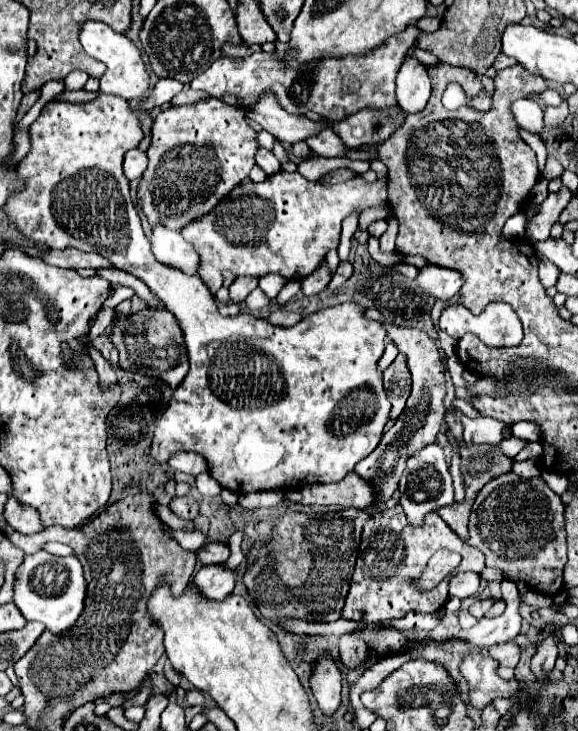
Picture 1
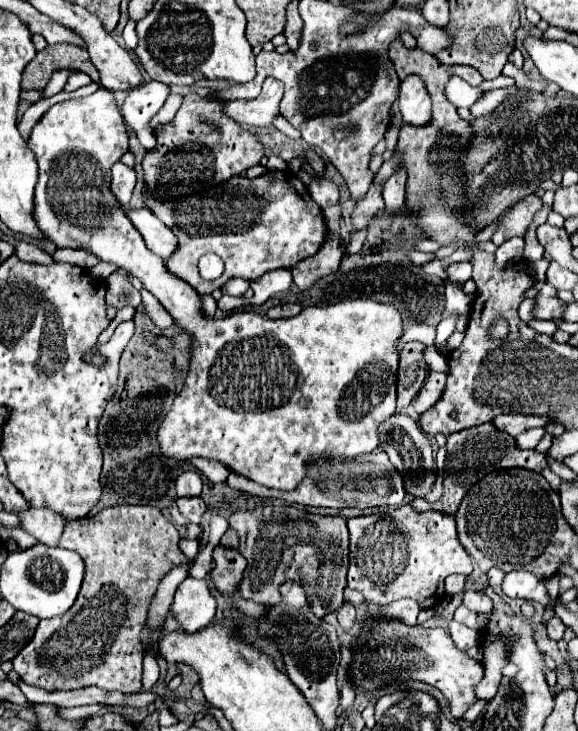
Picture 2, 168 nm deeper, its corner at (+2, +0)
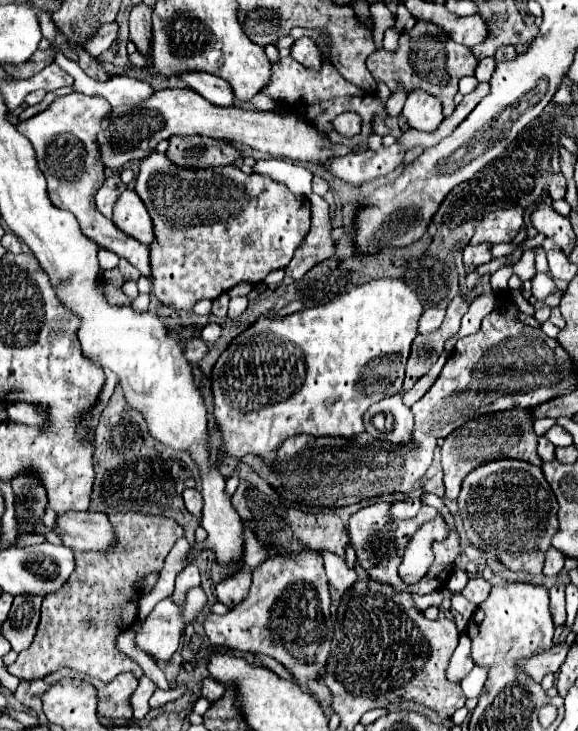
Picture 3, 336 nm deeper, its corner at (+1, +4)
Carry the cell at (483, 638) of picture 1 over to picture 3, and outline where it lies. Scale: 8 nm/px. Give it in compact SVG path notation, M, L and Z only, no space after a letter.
M466 633L460 635L460 643L452 655L452 661L450 661L450 667L448 667L448 679L452 681L460 681L464 679L472 667L474 667L474 661L468 659L468 651L470 651L470 637Z

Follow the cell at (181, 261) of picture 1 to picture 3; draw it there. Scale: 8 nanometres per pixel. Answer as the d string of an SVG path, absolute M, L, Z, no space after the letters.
M126 189L114 205L112 221L130 237L138 239L144 245L154 241L154 223L150 223L150 215L136 195L134 189Z

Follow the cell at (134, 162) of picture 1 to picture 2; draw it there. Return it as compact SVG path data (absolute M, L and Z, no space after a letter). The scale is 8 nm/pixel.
M121 161L115 163L111 169L109 189L111 189L113 197L121 203L123 209L129 209L129 199L131 199L133 187L135 187L135 171L129 169L127 165L123 165Z

